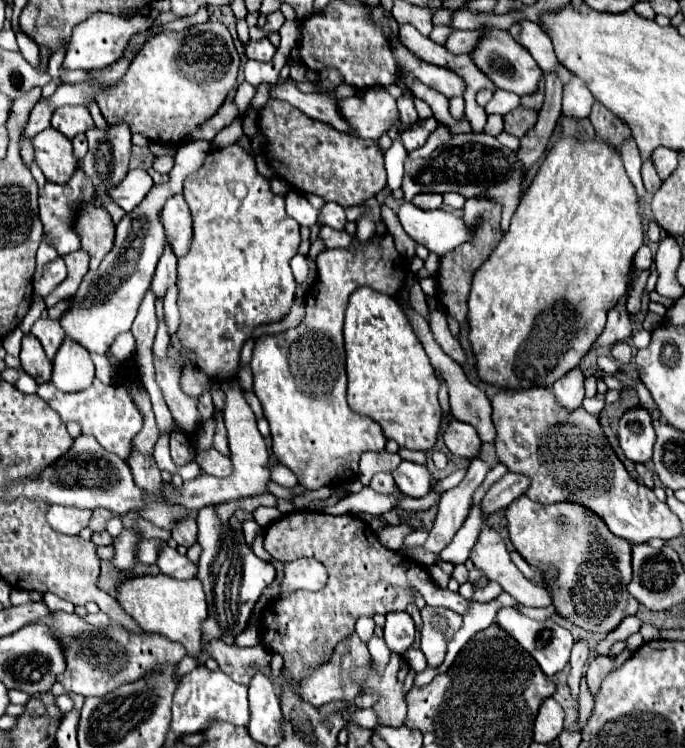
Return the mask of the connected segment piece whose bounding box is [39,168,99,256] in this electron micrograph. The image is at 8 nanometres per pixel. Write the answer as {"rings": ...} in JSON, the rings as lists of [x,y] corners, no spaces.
{"rings":[[[81,168],[75,170],[75,174],[71,176],[69,182],[65,182],[65,184],[47,182],[39,190],[39,216],[41,216],[43,230],[45,230],[43,236],[45,236],[45,240],[51,246],[55,246],[55,250],[59,252],[59,256],[69,254],[69,252],[75,252],[75,250],[81,248],[79,234],[75,232],[75,220],[77,220],[79,208],[83,204],[95,204],[95,206],[99,206],[99,198],[95,196],[95,186],[91,184],[89,176]]]}

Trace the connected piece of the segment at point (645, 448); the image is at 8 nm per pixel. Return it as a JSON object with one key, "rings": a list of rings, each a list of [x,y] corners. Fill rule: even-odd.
{"rings":[[[629,408],[619,420],[619,442],[625,456],[635,464],[647,464],[653,456],[655,430],[645,408]]]}

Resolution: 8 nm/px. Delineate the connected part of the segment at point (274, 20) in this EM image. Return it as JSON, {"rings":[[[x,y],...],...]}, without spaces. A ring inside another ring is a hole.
{"rings":[[[277,10],[277,12],[271,12],[271,14],[267,16],[267,24],[265,24],[265,28],[259,30],[257,36],[259,36],[259,38],[265,38],[267,32],[277,32],[277,30],[283,26],[283,22],[285,22],[285,18],[283,18],[283,14],[281,14],[279,10]]]}

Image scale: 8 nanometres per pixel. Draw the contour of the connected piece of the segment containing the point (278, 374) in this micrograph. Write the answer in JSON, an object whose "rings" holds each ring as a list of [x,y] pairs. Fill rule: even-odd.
{"rings":[[[391,234],[373,236],[373,240],[369,240],[367,244],[357,244],[357,240],[353,240],[351,248],[347,250],[323,250],[317,256],[317,280],[305,300],[305,318],[301,320],[301,324],[281,334],[261,336],[255,340],[251,360],[255,380],[253,390],[261,400],[265,418],[271,428],[273,454],[299,478],[299,484],[303,484],[307,490],[317,490],[321,486],[337,486],[359,478],[359,456],[367,450],[385,450],[387,438],[383,436],[381,426],[369,416],[351,410],[345,398],[347,376],[343,348],[343,314],[351,292],[361,286],[369,286],[387,296],[395,296],[397,290],[403,288],[405,272],[407,258],[403,258],[395,250]]]}

